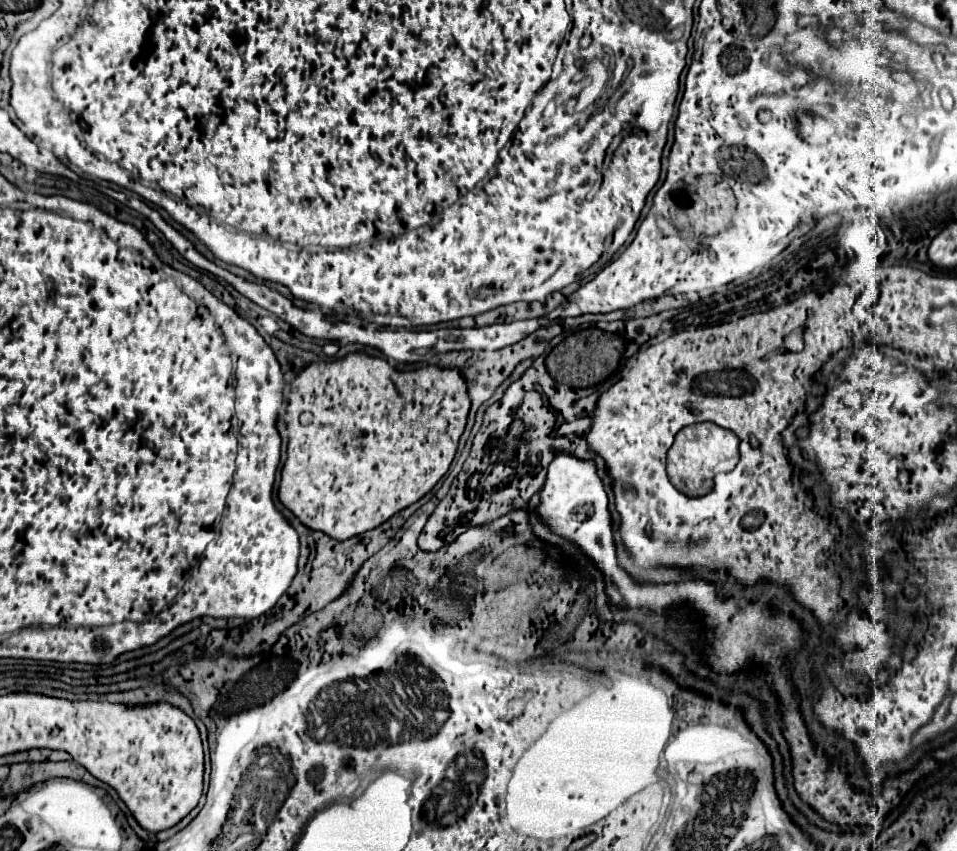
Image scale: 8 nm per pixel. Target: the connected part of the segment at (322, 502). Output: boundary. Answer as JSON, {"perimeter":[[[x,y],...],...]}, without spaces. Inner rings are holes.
{"perimeter":[[[349,353],[347,357],[333,361],[333,363],[311,363],[309,367],[305,367],[299,373],[293,389],[299,391],[299,399],[297,399],[297,405],[289,405],[289,409],[287,409],[289,411],[289,417],[287,417],[289,445],[287,445],[287,461],[285,461],[285,467],[281,473],[279,499],[287,509],[291,509],[301,519],[303,525],[307,525],[309,529],[323,531],[323,533],[331,535],[333,539],[349,539],[353,535],[375,529],[377,525],[381,525],[383,521],[393,517],[397,511],[409,507],[411,503],[419,501],[425,493],[429,493],[437,485],[437,481],[447,473],[447,469],[455,457],[457,443],[459,443],[459,437],[465,429],[467,413],[471,407],[465,379],[455,369],[423,367],[423,369],[415,369],[415,371],[397,371],[385,359],[369,357],[365,353]],[[305,411],[313,413],[313,423],[307,427],[299,423],[299,417]]]}

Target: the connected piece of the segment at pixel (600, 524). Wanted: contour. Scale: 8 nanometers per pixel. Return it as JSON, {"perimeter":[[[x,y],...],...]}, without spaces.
{"perimeter":[[[559,451],[549,465],[547,481],[541,489],[541,505],[537,507],[537,511],[557,535],[577,543],[581,551],[593,561],[593,565],[603,571],[607,581],[607,595],[615,605],[645,607],[645,583],[635,581],[617,563],[609,497],[603,479],[597,475],[597,463],[593,459],[579,459],[569,451]]]}

